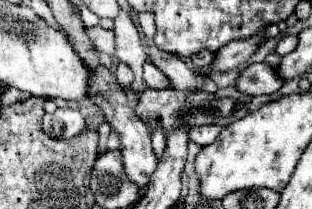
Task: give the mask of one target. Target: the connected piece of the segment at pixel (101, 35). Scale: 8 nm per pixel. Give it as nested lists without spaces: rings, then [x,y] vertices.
[[[94,26],[94,28],[86,28],[86,34],[98,52],[106,52],[106,54],[116,52],[116,36],[112,30],[104,30],[100,26]]]

